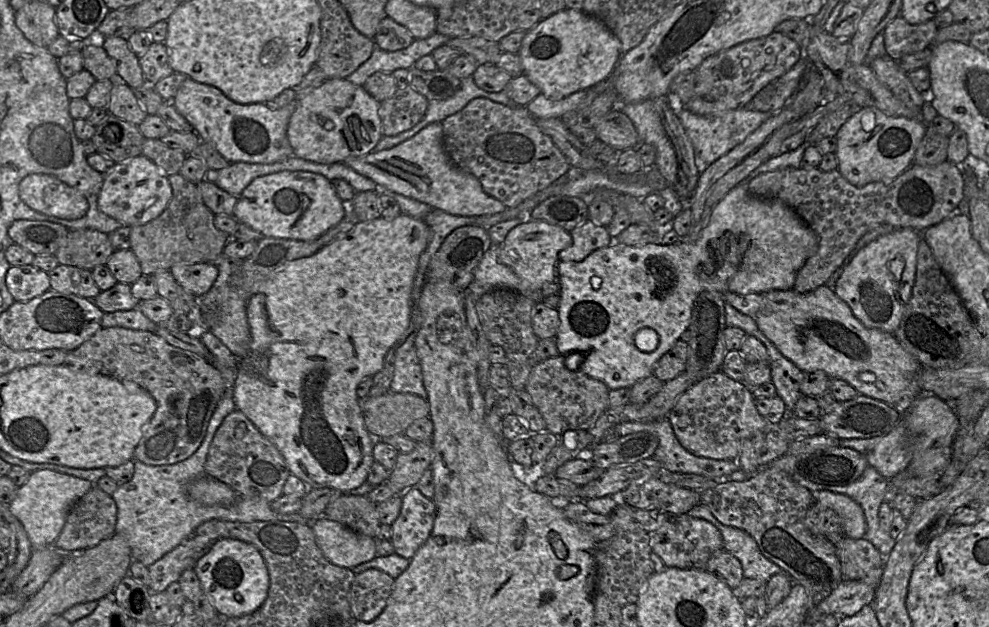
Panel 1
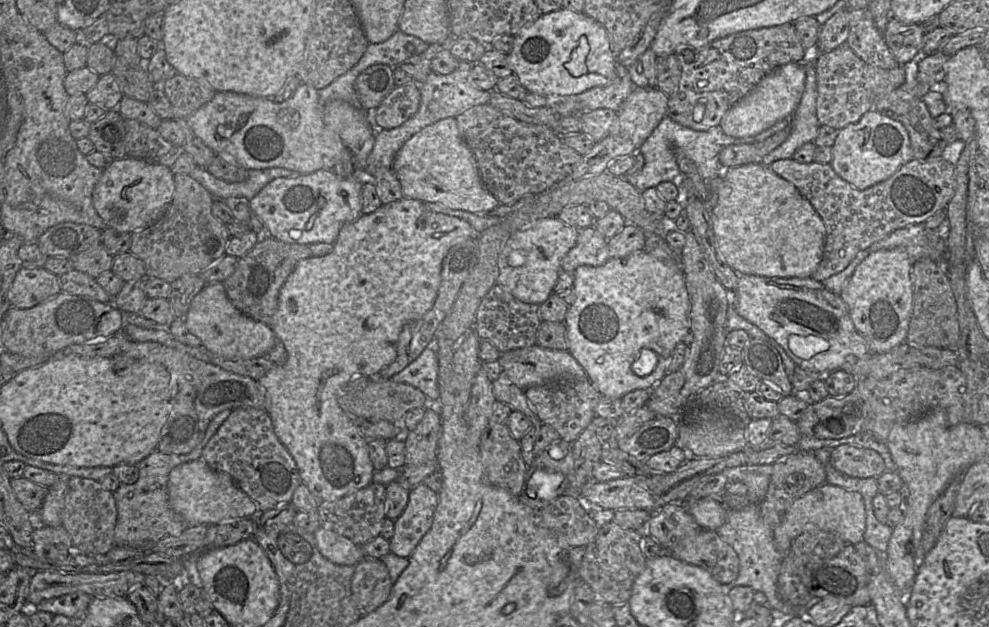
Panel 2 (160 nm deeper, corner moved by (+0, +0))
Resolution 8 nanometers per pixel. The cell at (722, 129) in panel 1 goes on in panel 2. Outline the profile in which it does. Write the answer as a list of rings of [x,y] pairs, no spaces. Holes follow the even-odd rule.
[[[666,115],[639,149],[645,160],[644,167],[636,173],[619,177],[625,177],[628,182],[641,192],[651,187],[655,188],[661,182],[678,182],[681,171],[676,161],[674,149],[680,148],[684,151],[686,156],[695,163],[700,175],[705,180],[710,180],[715,177],[723,179],[725,168],[730,168],[725,167],[719,160],[719,153],[725,146],[761,142],[789,125],[790,119],[782,119],[755,136],[734,138],[725,134],[720,125],[714,126],[708,130],[698,131],[687,128]]]

